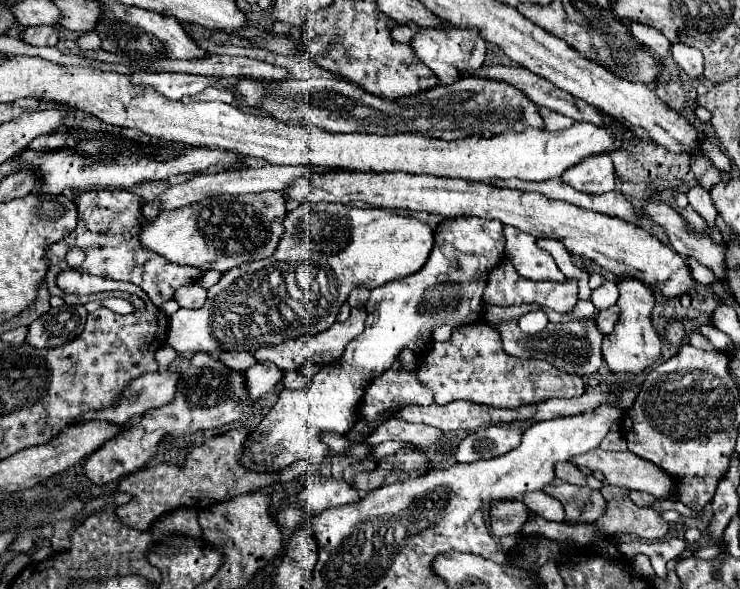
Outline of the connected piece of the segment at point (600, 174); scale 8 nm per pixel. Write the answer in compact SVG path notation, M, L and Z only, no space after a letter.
M595 154L563 172L569 186L581 192L609 192L615 188L615 166L609 154Z

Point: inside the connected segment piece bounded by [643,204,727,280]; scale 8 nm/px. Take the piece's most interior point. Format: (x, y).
(689, 244)

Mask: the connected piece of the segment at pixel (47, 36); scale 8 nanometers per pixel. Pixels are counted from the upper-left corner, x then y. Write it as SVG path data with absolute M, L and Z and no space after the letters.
M33 26L33 28L25 28L21 32L21 40L31 44L31 46L55 46L59 40L59 28L51 28L51 26Z

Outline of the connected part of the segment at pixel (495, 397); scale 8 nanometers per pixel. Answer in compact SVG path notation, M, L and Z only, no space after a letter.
M485 322L461 326L445 344L433 342L431 350L423 356L417 378L433 392L437 406L467 400L495 408L519 408L523 404L545 402L549 398L575 398L585 392L579 376L565 374L545 360L507 354L499 342L499 332Z

